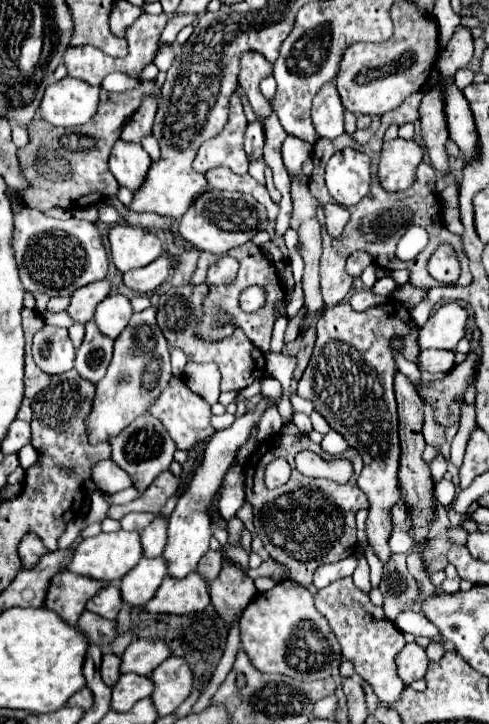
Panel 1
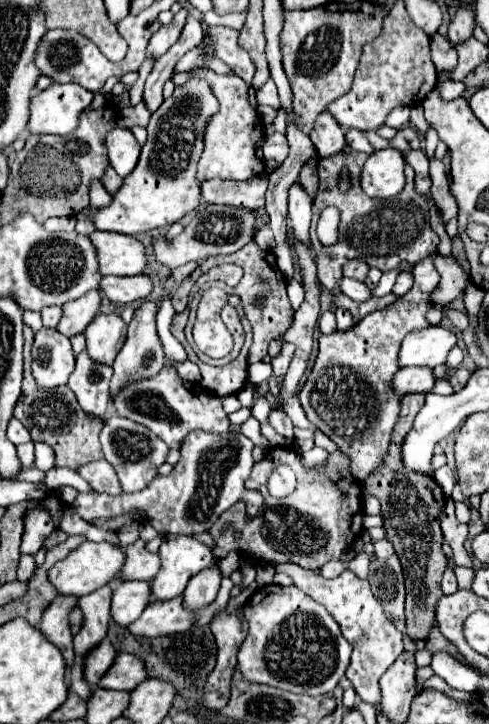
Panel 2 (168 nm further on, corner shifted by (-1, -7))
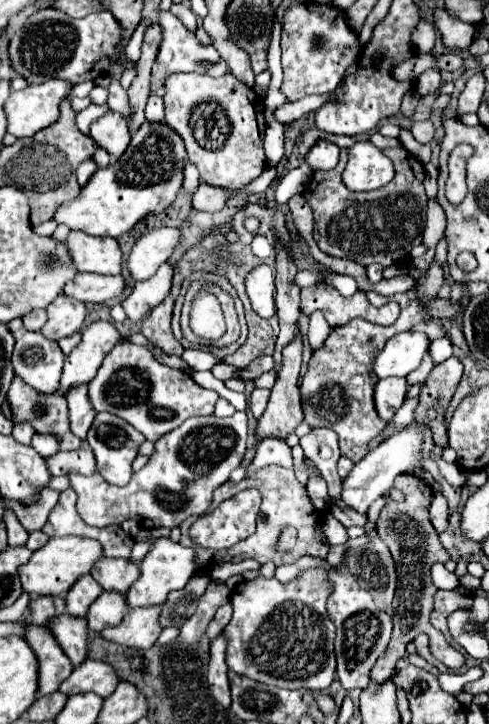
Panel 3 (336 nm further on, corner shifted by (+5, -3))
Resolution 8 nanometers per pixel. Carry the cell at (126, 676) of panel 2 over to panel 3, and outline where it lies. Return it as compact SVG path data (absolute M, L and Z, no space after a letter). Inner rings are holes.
M89 659L61 683L59 691L67 695L93 691L101 697L109 697L115 691L117 683L119 683L119 673L109 663Z

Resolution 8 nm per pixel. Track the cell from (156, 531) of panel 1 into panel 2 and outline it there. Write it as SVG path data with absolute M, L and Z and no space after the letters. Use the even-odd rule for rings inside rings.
M135 541L133 545L125 547L125 563L121 567L119 579L121 581L151 581L161 567L159 555L149 553L145 549L145 541Z

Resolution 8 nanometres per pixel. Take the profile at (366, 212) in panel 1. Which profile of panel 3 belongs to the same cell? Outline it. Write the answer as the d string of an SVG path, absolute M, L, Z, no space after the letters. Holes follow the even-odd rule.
M403 147L389 149L389 159L395 165L393 181L387 187L369 193L349 191L341 181L341 173L347 163L347 149L341 149L337 167L313 173L303 195L313 209L315 241L323 253L329 253L331 257L355 259L363 267L371 263L389 267L391 263L405 261L409 245L415 241L419 243L421 227L425 223L423 207L427 207L427 195L423 189L423 165Z

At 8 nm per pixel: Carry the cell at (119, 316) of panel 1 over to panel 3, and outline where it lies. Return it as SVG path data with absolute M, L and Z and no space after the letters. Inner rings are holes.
M95 321L81 333L81 343L65 357L59 391L67 395L69 387L89 383L113 345L121 339L117 327L109 321Z

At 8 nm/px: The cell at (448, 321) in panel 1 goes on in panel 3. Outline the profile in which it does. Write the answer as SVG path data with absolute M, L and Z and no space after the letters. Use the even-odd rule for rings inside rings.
M403 331L397 333L393 339L389 339L389 343L385 345L385 349L377 355L375 359L375 373L379 379L383 377L407 377L411 371L415 371L427 349L429 349L429 337L427 333L421 331Z

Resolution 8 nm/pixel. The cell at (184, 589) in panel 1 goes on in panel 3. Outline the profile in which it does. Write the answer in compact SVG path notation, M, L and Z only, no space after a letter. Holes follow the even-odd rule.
M161 605L129 609L129 613L119 625L107 627L105 631L101 631L101 635L125 647L149 649L163 631L159 623L159 615L161 615Z

